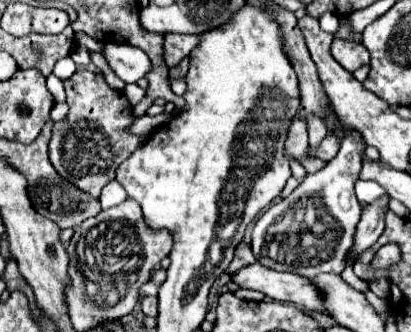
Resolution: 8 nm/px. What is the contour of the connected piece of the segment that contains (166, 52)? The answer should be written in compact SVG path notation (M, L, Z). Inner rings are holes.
M167 33L163 35L163 61L167 63L167 69L173 69L181 63L183 57L187 57L195 45L199 43L199 37L195 35L175 35Z

